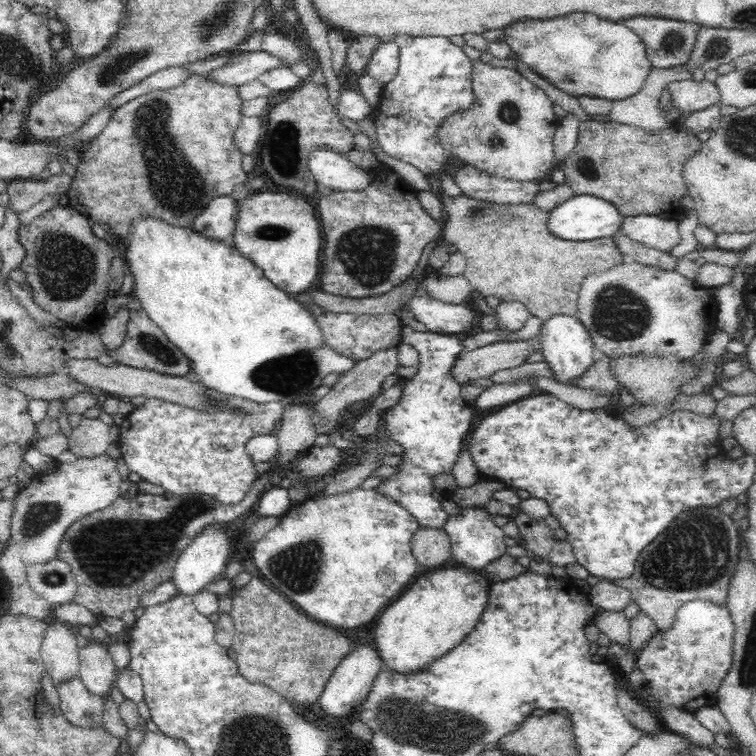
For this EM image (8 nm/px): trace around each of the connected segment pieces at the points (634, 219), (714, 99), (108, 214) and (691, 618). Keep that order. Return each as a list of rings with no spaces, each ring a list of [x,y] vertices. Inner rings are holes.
[[[644,214],[626,216],[621,220],[621,230],[630,239],[656,250],[667,252],[681,242],[674,219]]]
[[[714,73],[705,75],[702,82],[692,78],[672,81],[667,84],[667,89],[686,115],[709,106],[721,105],[721,94]]]
[[[185,70],[184,78],[180,78],[180,82],[168,86],[168,88],[156,88],[150,92],[144,92],[136,98],[132,98],[122,106],[116,107],[110,111],[110,116],[104,124],[104,128],[83,144],[80,150],[80,160],[76,167],[71,186],[67,191],[67,196],[70,198],[69,204],[74,210],[79,211],[82,215],[86,215],[91,222],[98,224],[106,223],[111,227],[111,233],[124,237],[127,234],[126,224],[129,223],[133,210],[144,211],[144,213],[152,213],[160,215],[164,219],[168,219],[170,223],[176,223],[182,226],[192,224],[196,216],[204,209],[204,206],[219,194],[229,194],[233,192],[235,185],[241,185],[248,181],[247,174],[242,169],[242,149],[235,143],[235,132],[240,126],[242,117],[242,96],[238,87],[240,84],[235,82],[222,82],[215,78],[215,70],[205,74]]]
[[[696,598],[676,606],[668,628],[658,629],[646,640],[642,650],[638,650],[634,666],[642,671],[644,684],[629,687],[659,724],[669,708],[694,713],[703,706],[717,704],[716,692],[734,666],[735,628],[727,599],[722,604],[714,604],[711,600]]]

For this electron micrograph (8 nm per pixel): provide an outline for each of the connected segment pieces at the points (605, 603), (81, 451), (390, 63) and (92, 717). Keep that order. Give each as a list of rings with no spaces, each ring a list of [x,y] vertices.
[[[601,579],[596,585],[591,586],[588,599],[596,608],[623,611],[630,604],[631,593],[610,579]]]
[[[84,415],[78,426],[72,426],[66,439],[66,448],[77,458],[97,458],[106,454],[113,443],[111,429],[99,418]]]
[[[386,39],[374,50],[364,72],[372,78],[386,84],[394,78],[398,68],[398,45],[392,39]]]
[[[79,673],[59,681],[56,688],[60,695],[59,706],[68,721],[88,727],[103,724],[103,698],[84,685]]]

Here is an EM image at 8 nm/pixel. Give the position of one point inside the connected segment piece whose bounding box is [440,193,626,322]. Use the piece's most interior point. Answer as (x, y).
(509, 252)

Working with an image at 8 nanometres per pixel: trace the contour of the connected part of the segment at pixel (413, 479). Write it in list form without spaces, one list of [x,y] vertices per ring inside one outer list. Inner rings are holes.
[[[410,324],[401,328],[402,341],[411,344],[419,352],[419,364],[412,379],[403,387],[403,399],[393,413],[387,416],[387,428],[394,441],[401,442],[406,450],[406,460],[399,471],[378,487],[388,496],[400,501],[417,519],[421,526],[444,526],[446,512],[431,494],[431,477],[450,473],[460,456],[466,432],[470,430],[472,412],[464,408],[460,396],[461,383],[454,374],[456,361],[463,351],[464,338],[442,332],[420,332]]]

